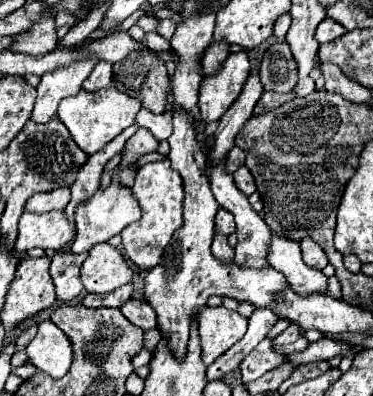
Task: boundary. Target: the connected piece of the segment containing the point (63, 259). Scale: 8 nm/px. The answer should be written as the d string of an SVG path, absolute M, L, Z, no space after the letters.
M72 251L56 253L52 257L50 275L52 275L52 281L56 285L58 301L68 303L84 291L84 285L80 281L80 267L82 267L86 257L88 257L88 253L74 255Z

